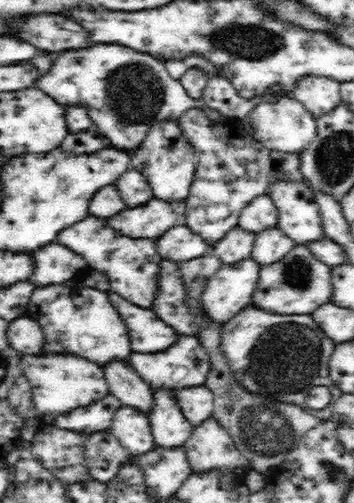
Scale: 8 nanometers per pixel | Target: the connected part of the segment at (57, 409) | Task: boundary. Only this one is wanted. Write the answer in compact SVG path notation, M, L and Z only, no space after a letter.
M24 354L22 363L21 376L31 385L31 402L37 419L44 415L66 415L78 407L92 405L110 393L103 369L76 355L56 354L46 358Z

